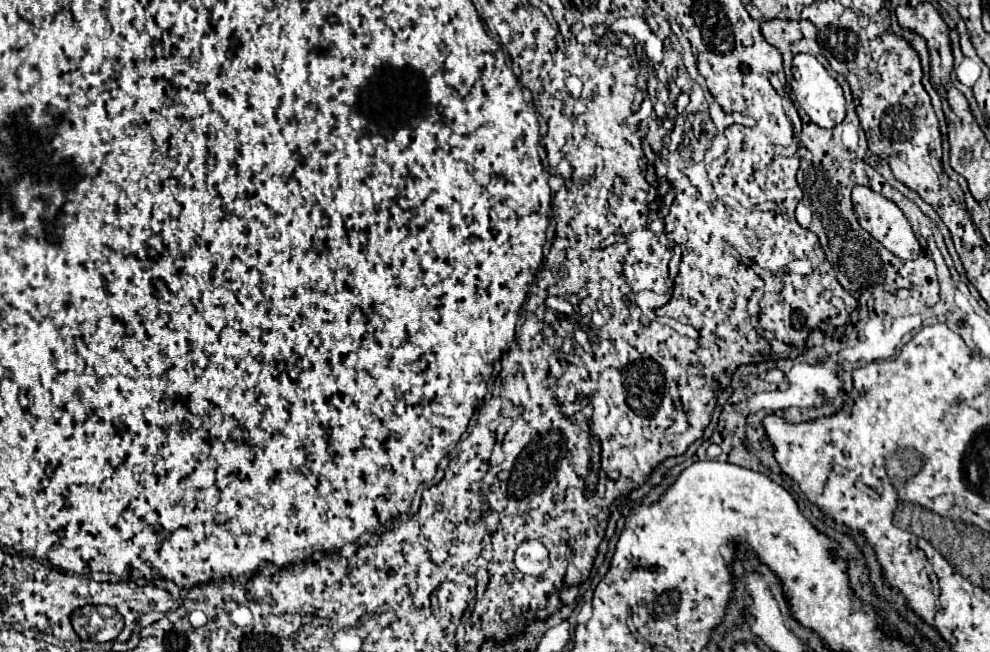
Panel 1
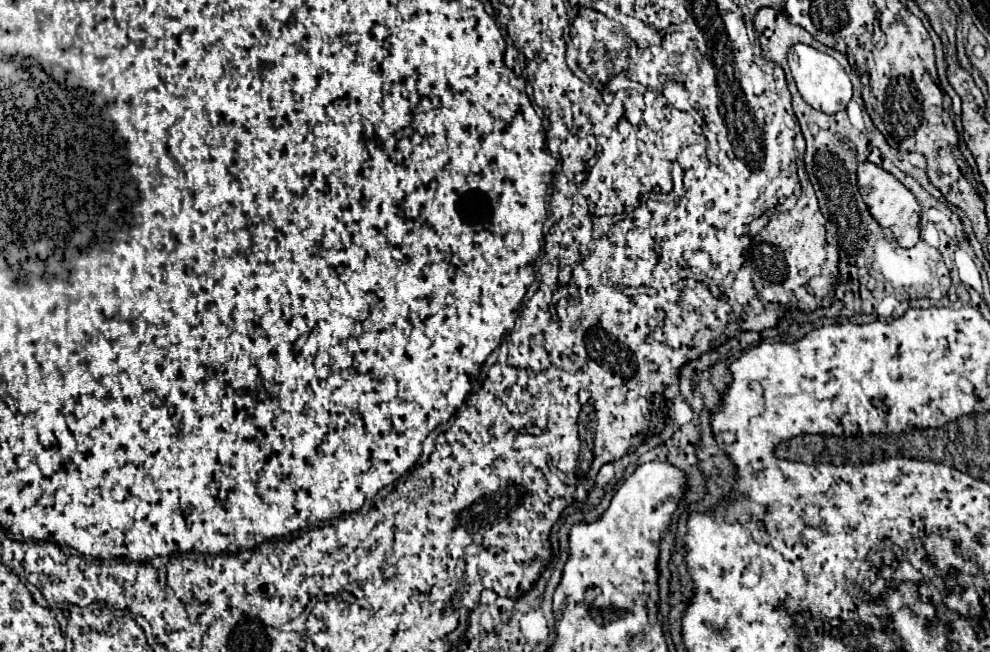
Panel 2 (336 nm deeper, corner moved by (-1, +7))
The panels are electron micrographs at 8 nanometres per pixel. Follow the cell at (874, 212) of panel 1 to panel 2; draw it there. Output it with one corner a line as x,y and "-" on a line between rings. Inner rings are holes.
868,161
858,165
858,185
860,185
860,195
868,205
872,217
884,229
892,231
900,247
914,247
920,239
920,203
916,201
916,197
892,173

